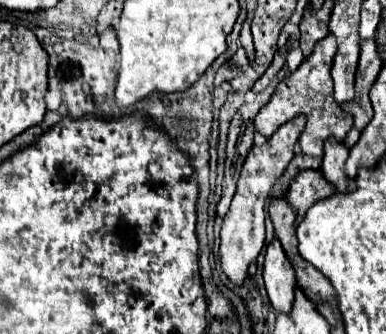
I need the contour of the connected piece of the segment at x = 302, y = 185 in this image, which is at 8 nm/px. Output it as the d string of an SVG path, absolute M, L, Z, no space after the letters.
M300 171L298 177L290 183L290 189L286 193L286 201L290 203L290 207L296 211L296 221L294 227L304 219L306 211L320 199L326 199L334 195L334 189L330 189L330 185L326 185L326 181L322 181L322 173L320 171Z

